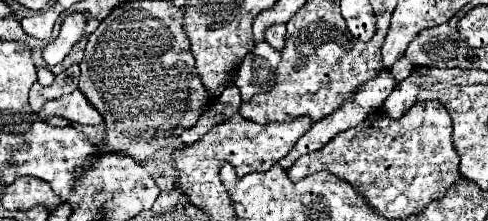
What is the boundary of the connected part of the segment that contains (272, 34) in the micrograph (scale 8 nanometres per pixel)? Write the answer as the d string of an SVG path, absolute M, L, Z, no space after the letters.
M275 24L265 31L265 41L267 41L269 45L273 45L277 51L283 51L283 47L285 47L285 35L286 25Z

